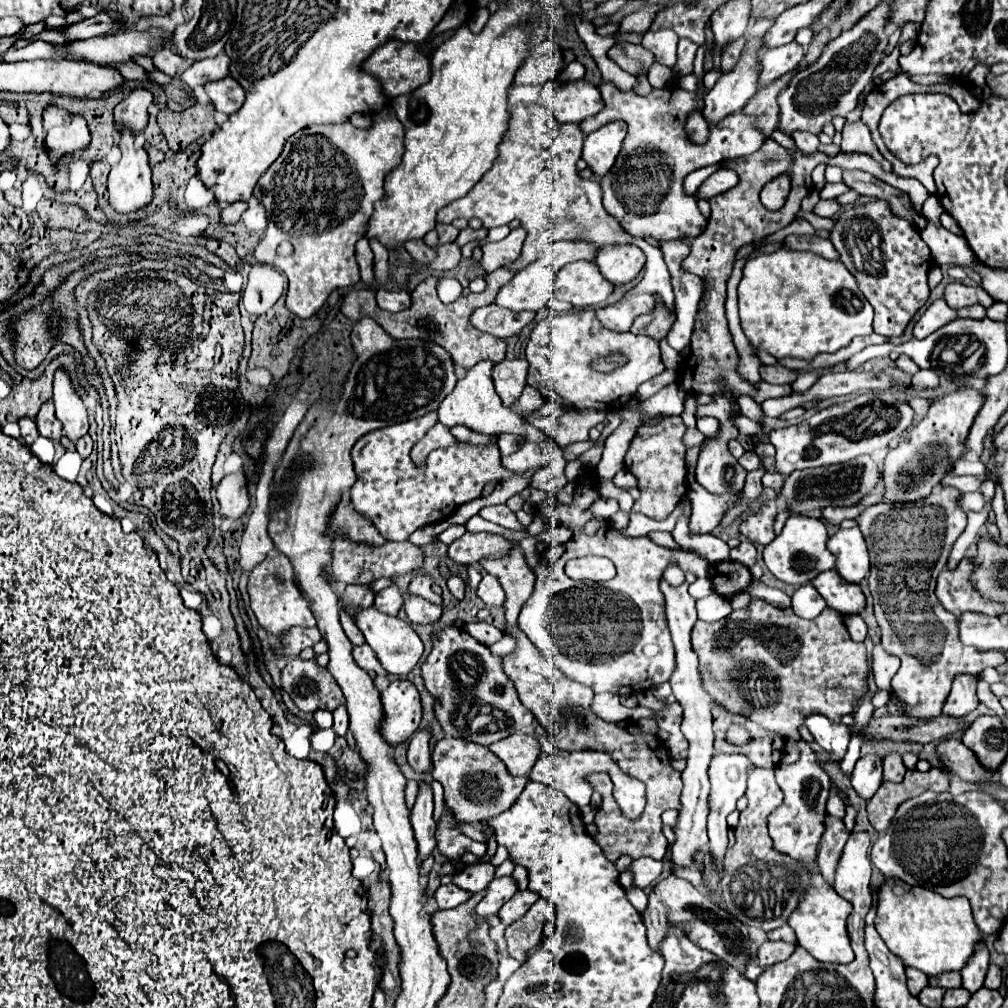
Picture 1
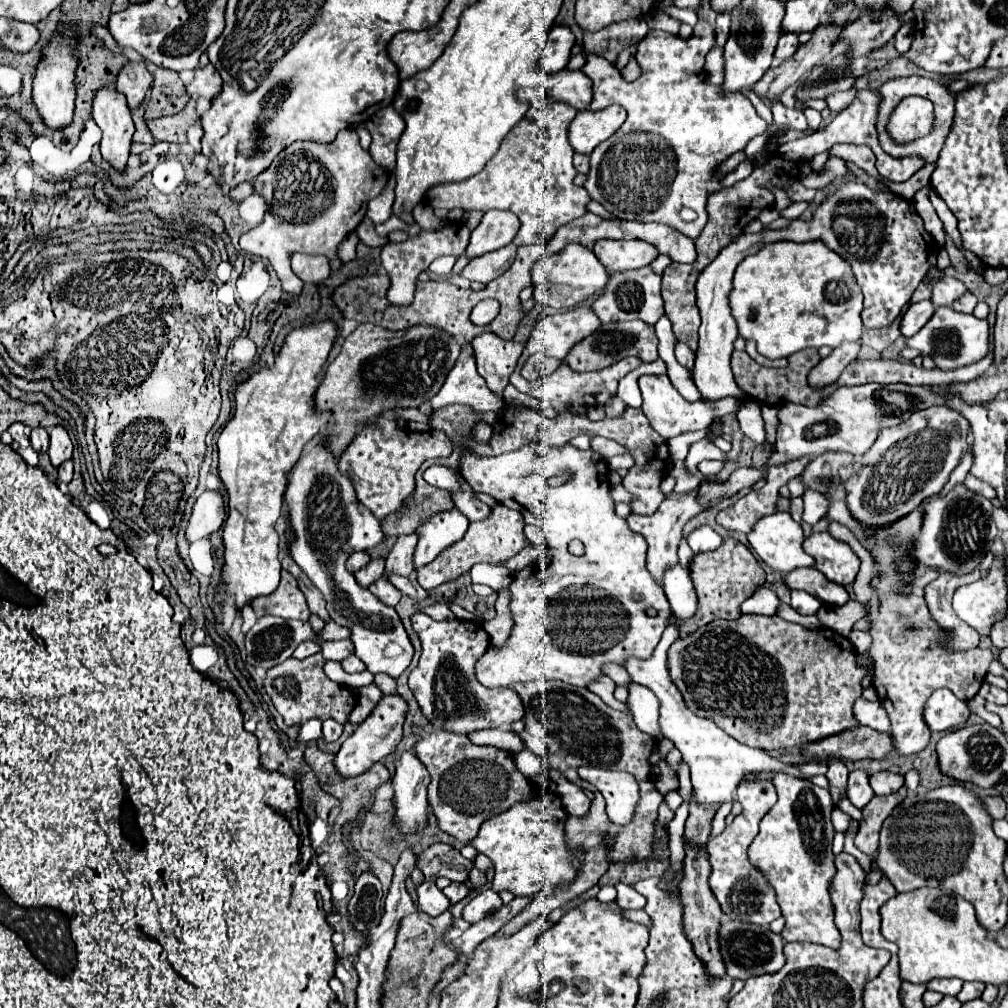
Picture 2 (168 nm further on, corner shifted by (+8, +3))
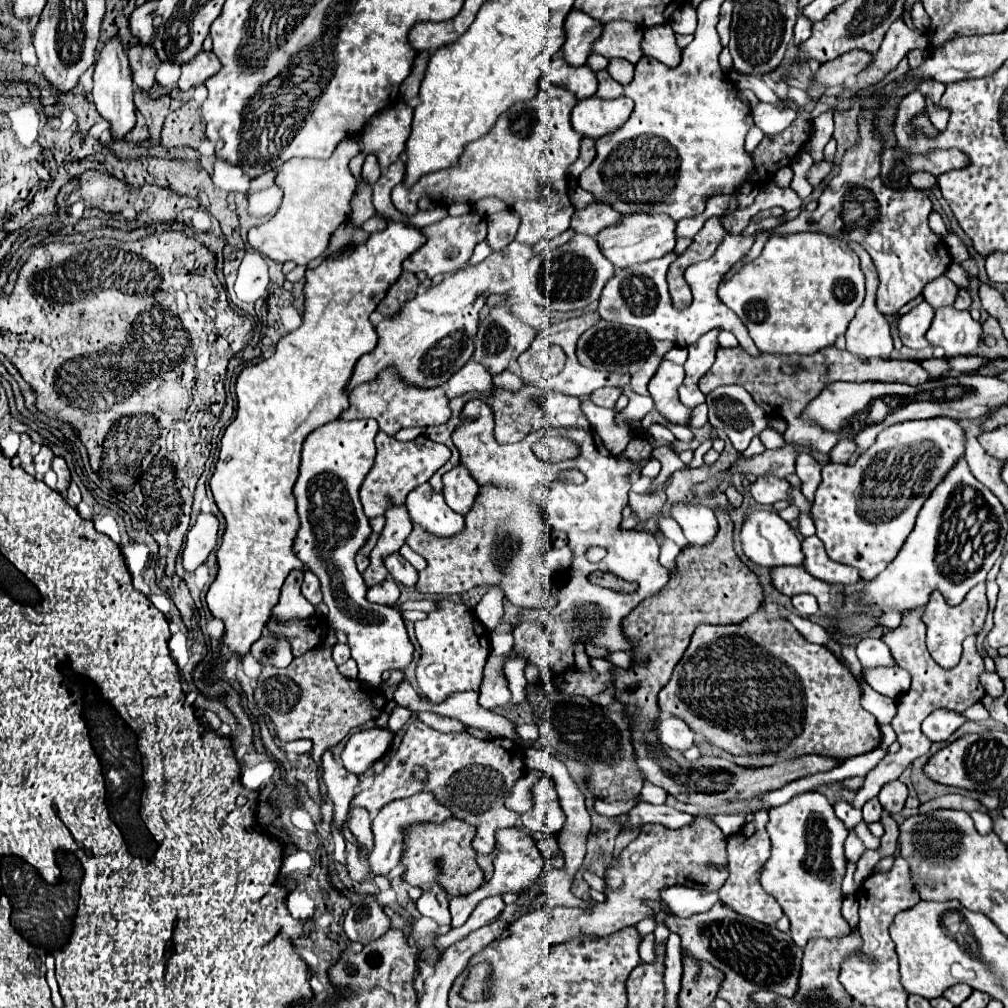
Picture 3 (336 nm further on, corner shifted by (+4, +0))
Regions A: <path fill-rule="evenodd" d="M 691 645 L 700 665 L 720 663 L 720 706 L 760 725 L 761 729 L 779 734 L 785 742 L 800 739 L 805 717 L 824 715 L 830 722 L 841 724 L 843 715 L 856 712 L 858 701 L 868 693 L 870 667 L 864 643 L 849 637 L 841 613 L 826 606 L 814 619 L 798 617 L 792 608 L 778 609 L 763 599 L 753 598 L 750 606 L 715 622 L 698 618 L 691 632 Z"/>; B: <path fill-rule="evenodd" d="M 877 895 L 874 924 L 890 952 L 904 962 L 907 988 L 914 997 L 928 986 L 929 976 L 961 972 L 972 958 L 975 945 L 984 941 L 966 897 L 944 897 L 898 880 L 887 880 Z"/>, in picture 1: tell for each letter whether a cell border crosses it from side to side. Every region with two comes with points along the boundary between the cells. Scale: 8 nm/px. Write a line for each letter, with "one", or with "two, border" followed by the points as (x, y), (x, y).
A: one
B: two, border (905, 968), (911, 966), (928, 976)

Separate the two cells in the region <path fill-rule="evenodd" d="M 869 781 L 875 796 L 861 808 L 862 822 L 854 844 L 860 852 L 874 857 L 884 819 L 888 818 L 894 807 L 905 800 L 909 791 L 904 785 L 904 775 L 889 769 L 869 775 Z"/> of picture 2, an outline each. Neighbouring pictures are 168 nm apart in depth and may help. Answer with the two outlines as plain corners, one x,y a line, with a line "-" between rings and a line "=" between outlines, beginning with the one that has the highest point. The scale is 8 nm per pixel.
884,769
869,775
870,787
875,795
884,796
897,792
905,783
902,773
895,773
=
903,785
895,793
884,796
875,795
864,808
861,808
862,822
854,841
860,852
874,857
884,819
888,818
893,808
903,802
907,795
909,795
908,787

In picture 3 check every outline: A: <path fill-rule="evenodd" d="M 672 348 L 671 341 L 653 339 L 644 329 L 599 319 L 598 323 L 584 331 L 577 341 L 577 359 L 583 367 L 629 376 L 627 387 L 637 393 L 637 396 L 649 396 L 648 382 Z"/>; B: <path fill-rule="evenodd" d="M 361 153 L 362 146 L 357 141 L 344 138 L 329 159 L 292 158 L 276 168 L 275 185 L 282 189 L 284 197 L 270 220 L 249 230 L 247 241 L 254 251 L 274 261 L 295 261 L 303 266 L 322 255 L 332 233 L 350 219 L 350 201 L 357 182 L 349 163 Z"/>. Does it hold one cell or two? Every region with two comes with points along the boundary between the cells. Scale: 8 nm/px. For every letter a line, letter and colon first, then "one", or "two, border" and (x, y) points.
A: one
B: one

